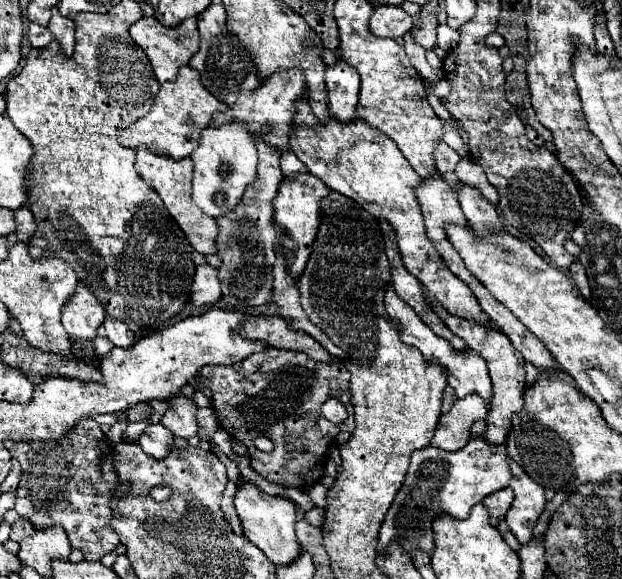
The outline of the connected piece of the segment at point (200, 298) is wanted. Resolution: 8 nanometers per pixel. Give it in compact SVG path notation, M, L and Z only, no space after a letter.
M212 265L196 267L190 303L196 307L210 305L210 303L216 303L220 299L220 295L222 295L222 285L218 279L218 269Z

